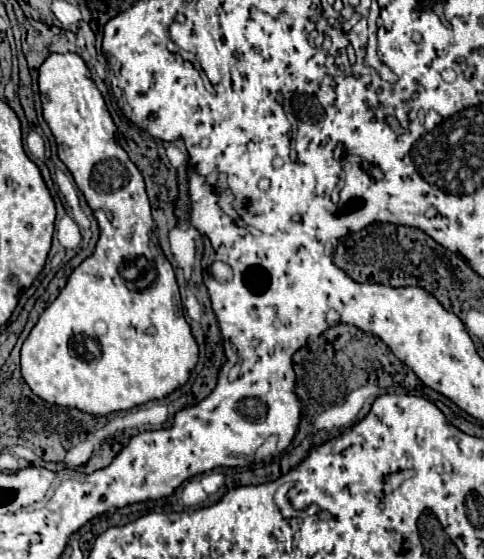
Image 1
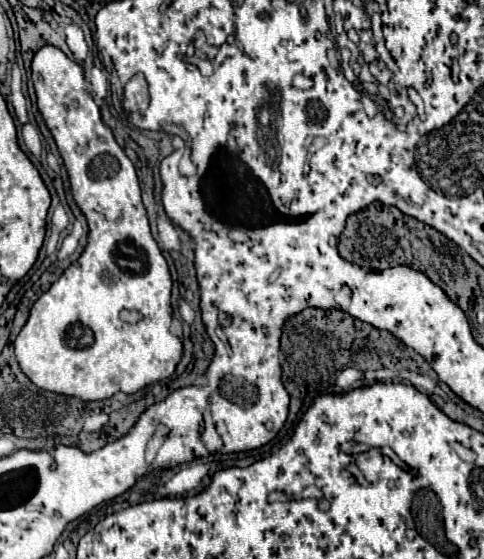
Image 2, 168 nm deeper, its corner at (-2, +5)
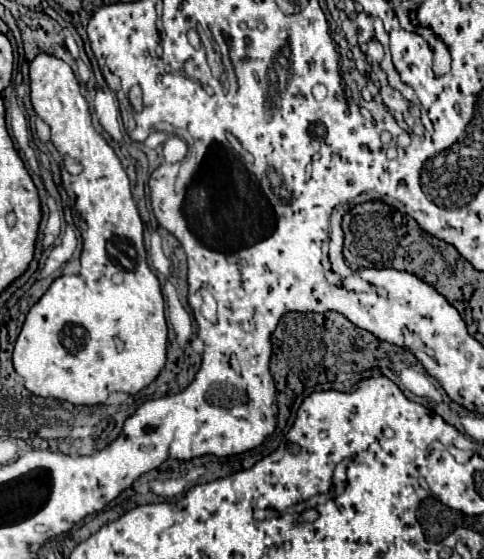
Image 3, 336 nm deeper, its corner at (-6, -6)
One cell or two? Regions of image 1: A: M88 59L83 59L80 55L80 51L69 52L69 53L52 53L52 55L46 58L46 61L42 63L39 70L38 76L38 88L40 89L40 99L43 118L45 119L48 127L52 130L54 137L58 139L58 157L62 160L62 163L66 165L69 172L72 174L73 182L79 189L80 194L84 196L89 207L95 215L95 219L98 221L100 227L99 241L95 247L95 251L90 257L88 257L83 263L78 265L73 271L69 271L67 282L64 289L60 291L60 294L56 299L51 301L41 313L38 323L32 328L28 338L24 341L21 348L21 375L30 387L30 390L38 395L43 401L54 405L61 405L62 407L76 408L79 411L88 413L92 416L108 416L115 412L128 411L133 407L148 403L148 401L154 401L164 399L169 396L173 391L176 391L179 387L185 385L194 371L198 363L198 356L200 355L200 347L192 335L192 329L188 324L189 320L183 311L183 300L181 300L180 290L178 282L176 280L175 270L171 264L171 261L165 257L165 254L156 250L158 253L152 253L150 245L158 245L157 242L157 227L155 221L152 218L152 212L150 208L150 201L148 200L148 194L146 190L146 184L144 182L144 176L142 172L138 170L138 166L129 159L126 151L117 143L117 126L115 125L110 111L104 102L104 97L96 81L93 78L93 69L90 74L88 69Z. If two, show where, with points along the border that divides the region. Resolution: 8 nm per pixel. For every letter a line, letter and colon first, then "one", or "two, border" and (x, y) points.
A: one

